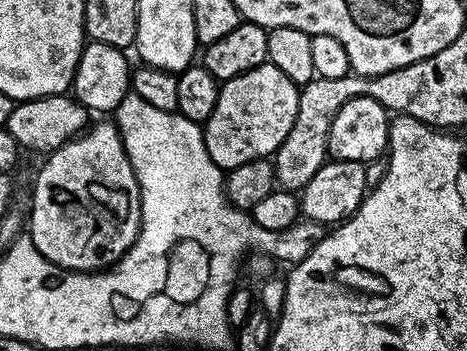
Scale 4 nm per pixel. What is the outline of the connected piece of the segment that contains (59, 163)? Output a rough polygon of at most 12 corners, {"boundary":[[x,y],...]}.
{"boundary":[[111,120],[47,154],[30,236],[77,273],[140,236],[138,179]]}

